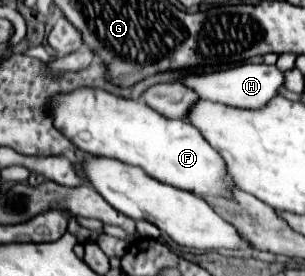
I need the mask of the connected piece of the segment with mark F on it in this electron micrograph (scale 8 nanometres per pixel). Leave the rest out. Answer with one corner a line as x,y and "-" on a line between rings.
89,87
59,95
53,103
55,107
51,109
55,111
51,113
55,115
55,127
81,151
141,167
147,175
153,175
153,179
193,191
199,197
233,197
235,183
231,175
227,175
223,157
189,121
167,119
141,101
115,97
107,91

